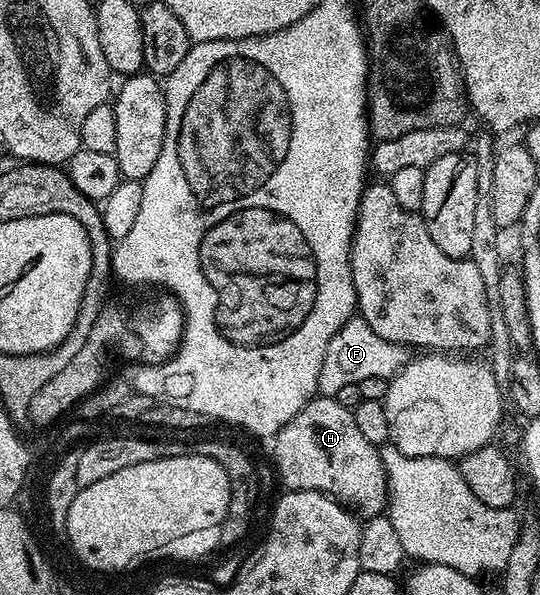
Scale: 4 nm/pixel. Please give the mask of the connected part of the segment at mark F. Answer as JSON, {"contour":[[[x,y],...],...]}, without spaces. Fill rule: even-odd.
{"contour":[[[360,317],[348,319],[344,327],[340,327],[331,337],[327,345],[327,353],[323,357],[323,369],[319,369],[318,392],[325,397],[335,397],[339,389],[347,385],[355,385],[367,381],[367,377],[383,377],[390,380],[407,362],[406,348],[398,343],[383,341],[371,325]]]}

